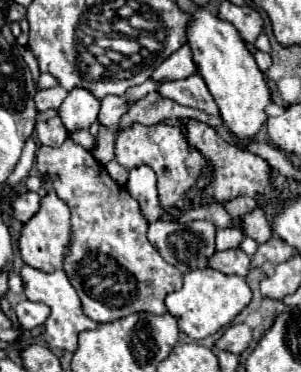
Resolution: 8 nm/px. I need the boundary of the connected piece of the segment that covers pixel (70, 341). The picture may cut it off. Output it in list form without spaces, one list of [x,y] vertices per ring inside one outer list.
[[[24,265],[22,271],[20,271],[20,275],[22,275],[22,281],[24,281],[24,295],[26,295],[30,301],[46,303],[46,305],[52,309],[50,317],[48,317],[46,323],[44,323],[44,327],[46,327],[46,333],[42,333],[44,341],[46,341],[50,347],[56,347],[56,349],[76,351],[76,349],[78,349],[78,335],[80,335],[82,331],[96,329],[98,323],[84,315],[84,311],[82,311],[82,301],[80,301],[80,297],[78,297],[76,289],[70,285],[66,273],[64,273],[64,271],[44,273],[44,271],[38,271],[38,269],[34,269],[34,267]]]

